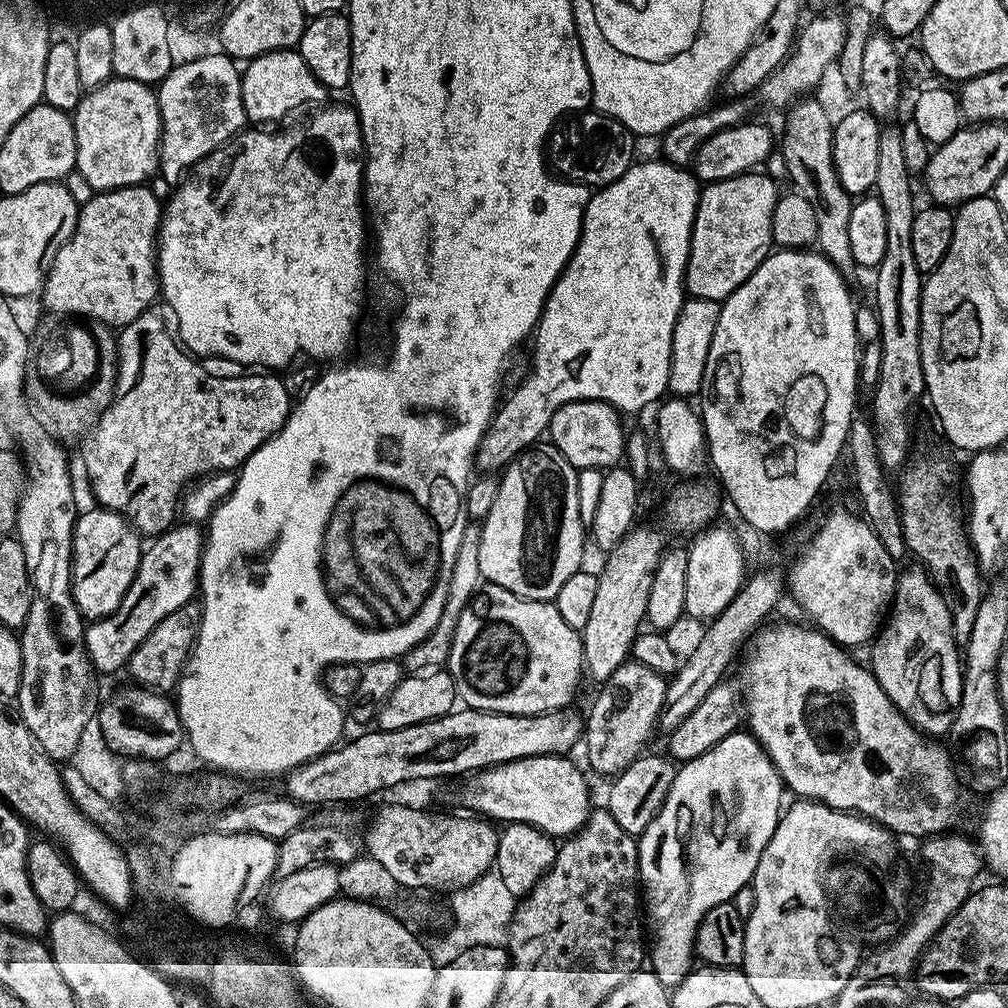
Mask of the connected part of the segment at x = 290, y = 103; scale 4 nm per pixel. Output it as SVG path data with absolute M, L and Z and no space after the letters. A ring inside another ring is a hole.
M290 48L267 52L247 61L242 68L240 89L244 115L251 123L253 120L256 126L271 125L268 124L271 120L280 120L290 115L295 108L304 108L307 104L319 105L319 100L326 95L324 85L314 78L310 66L306 66L299 51Z

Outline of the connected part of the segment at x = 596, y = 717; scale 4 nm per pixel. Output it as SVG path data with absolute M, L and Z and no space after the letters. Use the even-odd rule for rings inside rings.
M633 660L625 661L603 683L592 708L586 712L584 747L591 768L607 778L619 775L643 753L644 744L655 733L659 715L664 708L667 679Z

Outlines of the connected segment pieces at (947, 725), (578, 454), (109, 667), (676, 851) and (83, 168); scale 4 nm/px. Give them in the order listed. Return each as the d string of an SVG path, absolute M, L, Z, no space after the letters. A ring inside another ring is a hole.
M920 566L908 568L899 573L896 582L896 598L892 602L892 607L878 633L871 641L870 649L872 648L872 664L870 663L870 671L876 675L876 681L882 686L882 690L886 690L886 694L890 698L890 702L894 702L894 706L901 712L914 727L919 728L921 732L932 738L944 738L952 731L952 723L956 717L956 711L960 705L962 698L962 686L964 685L964 669L962 667L962 656L958 651L958 645L955 636L952 634L952 615L946 606L946 602L942 598L942 594L932 584L927 572Z
M579 400L563 404L550 418L548 423L547 439L553 448L570 462L577 470L581 468L611 469L625 459L626 431L621 413L614 406L601 400Z
M180 522L168 529L167 532L160 533L151 541L152 544L143 549L140 557L140 565L134 574L134 582L130 582L130 590L126 590L126 598L114 610L114 614L103 616L100 620L93 620L84 629L84 641L88 657L92 660L92 667L97 673L116 672L125 667L128 659L142 646L146 634L166 618L166 614L174 614L183 604L189 603L197 595L200 583L200 556L204 552L205 533L201 531L195 523Z
M737 730L731 732L726 738L722 738L722 742L718 742L710 750L706 750L706 754L702 754L693 760L685 760L676 769L676 777L670 786L670 790L666 794L664 804L658 810L656 817L650 822L650 826L646 826L646 830L638 838L638 847L640 850L640 871L638 873L639 883L642 885L642 904L646 909L646 920L652 923L652 936L650 932L650 940L656 943L656 949L650 952L650 971L663 982L664 987L671 990L677 984L684 981L684 977L693 971L694 949L696 946L696 931L702 922L702 918L710 910L714 910L714 906L719 904L727 904L742 889L746 882L751 881L753 874L758 866L758 858L762 858L762 850L766 850L766 842L770 842L770 838L774 834L774 830L778 826L782 815L782 804L780 808L780 799L786 796L786 789L783 780L781 780L778 770L770 762L770 758L766 754L766 750L758 741L755 740L747 731Z
M113 78L106 81L102 86L85 91L83 98L78 102L75 112L71 113L72 125L74 126L74 134L76 135L76 166L75 171L80 173L96 192L109 192L115 188L129 188L135 184L144 184L153 175L157 175L160 167L160 127L162 126L162 118L160 117L160 107L158 106L158 98L156 97L153 85L143 84L142 82L134 82L130 78Z

